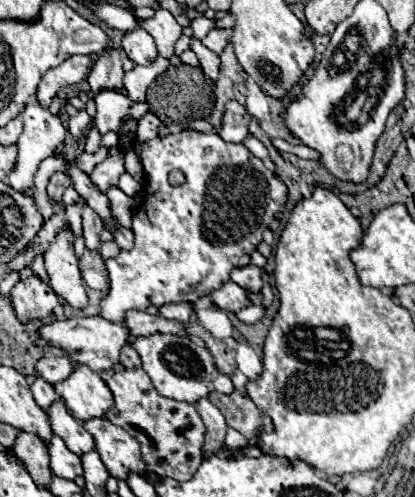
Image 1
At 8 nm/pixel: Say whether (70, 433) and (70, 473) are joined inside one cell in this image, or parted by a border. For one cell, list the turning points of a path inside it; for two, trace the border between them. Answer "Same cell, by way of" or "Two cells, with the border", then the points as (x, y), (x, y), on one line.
Two cells, with the border (55, 435), (60, 436), (74, 454), (81, 455)

